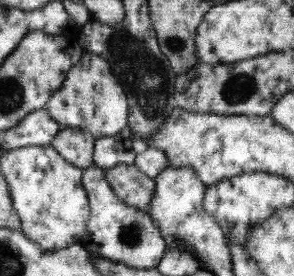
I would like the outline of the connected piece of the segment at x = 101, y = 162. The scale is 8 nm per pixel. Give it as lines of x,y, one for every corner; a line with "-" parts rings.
124,133
95,138
93,163
104,169
120,164
134,164
139,147

